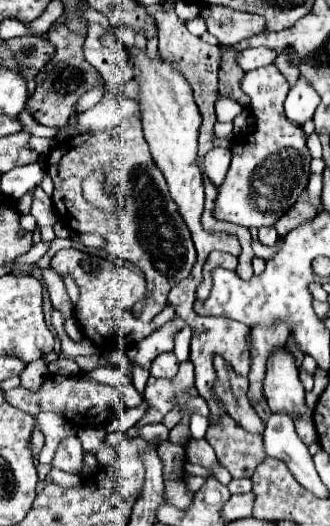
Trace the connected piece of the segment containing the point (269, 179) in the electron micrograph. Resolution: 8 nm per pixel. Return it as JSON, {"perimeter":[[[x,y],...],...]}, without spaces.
{"perimeter":[[[273,63],[245,73],[241,89],[249,97],[249,109],[255,121],[249,127],[251,131],[241,131],[231,141],[233,159],[227,179],[215,199],[215,217],[247,229],[261,229],[275,225],[275,221],[297,203],[307,187],[311,155],[305,145],[303,129],[287,121],[283,113],[289,85]]]}

